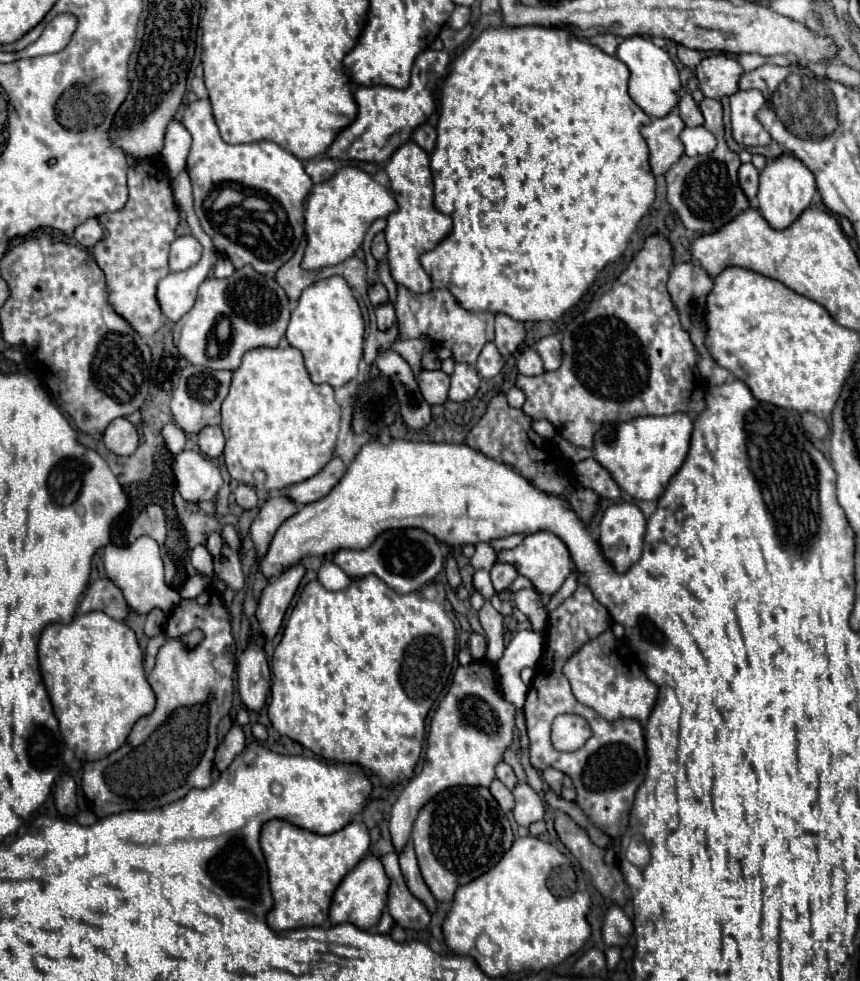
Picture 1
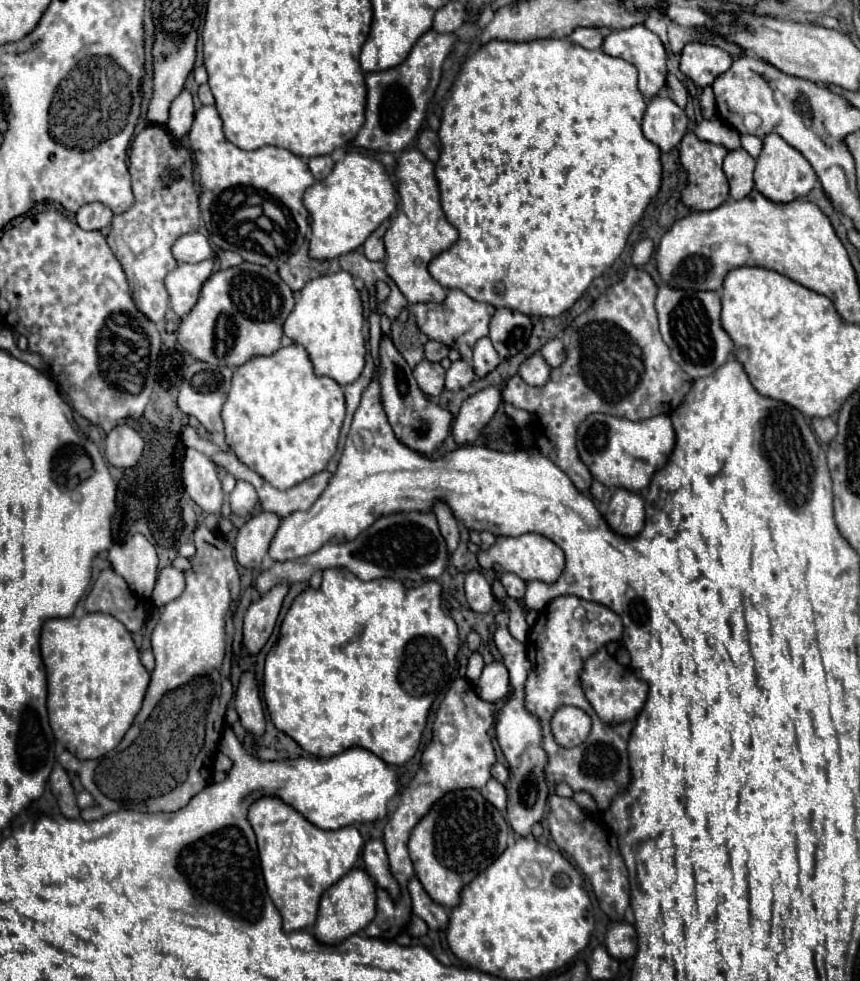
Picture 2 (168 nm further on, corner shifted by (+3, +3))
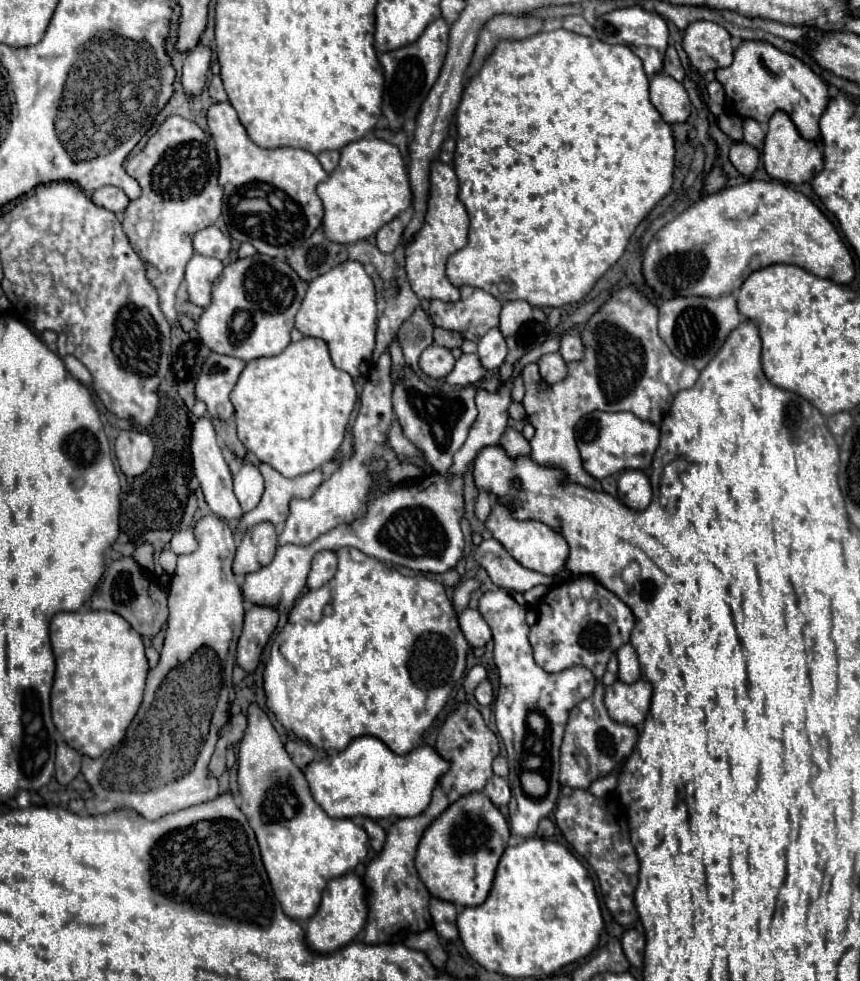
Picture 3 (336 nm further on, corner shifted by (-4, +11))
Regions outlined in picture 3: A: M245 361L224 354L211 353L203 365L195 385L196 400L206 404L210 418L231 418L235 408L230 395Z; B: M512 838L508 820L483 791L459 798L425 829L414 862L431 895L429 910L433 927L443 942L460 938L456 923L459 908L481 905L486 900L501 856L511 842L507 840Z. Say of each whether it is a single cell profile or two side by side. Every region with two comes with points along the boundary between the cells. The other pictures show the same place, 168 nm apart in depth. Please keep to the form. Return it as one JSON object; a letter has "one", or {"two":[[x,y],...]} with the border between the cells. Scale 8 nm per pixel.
{"A":"one","B":{"two":[[431,897],[450,901],[458,908]]}}

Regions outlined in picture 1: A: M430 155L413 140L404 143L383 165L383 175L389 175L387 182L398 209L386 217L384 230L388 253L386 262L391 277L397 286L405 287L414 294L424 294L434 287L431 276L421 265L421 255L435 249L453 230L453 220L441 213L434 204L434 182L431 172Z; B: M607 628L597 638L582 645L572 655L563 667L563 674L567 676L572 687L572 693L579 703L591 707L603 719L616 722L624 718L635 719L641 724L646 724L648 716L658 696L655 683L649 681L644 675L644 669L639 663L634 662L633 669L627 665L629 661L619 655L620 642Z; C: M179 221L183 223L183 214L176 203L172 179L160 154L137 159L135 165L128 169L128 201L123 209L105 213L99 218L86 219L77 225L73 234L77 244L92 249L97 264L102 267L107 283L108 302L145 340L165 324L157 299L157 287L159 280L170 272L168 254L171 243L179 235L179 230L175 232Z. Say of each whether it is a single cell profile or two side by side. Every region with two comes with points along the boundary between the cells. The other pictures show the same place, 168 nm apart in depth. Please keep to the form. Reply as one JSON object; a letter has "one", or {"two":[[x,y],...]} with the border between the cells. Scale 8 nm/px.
{"A":"one","B":"one","C":{"two":[[98,218],[104,233],[92,248]]}}

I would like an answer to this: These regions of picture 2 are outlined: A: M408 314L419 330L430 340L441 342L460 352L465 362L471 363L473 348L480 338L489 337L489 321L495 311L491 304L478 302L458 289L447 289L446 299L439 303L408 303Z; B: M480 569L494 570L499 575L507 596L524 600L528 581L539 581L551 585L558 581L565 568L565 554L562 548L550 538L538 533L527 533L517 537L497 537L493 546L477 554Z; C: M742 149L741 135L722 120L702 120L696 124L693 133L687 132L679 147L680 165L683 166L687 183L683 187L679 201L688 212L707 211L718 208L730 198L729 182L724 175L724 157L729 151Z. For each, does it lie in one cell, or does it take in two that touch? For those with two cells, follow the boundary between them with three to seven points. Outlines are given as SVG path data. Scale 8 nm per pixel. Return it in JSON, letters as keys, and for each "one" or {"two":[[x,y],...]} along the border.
{"A":"one","B":{"two":[[499,575],[502,572],[509,571],[527,582]]},"C":{"two":[[693,132],[700,140],[721,144],[728,151]]}}

